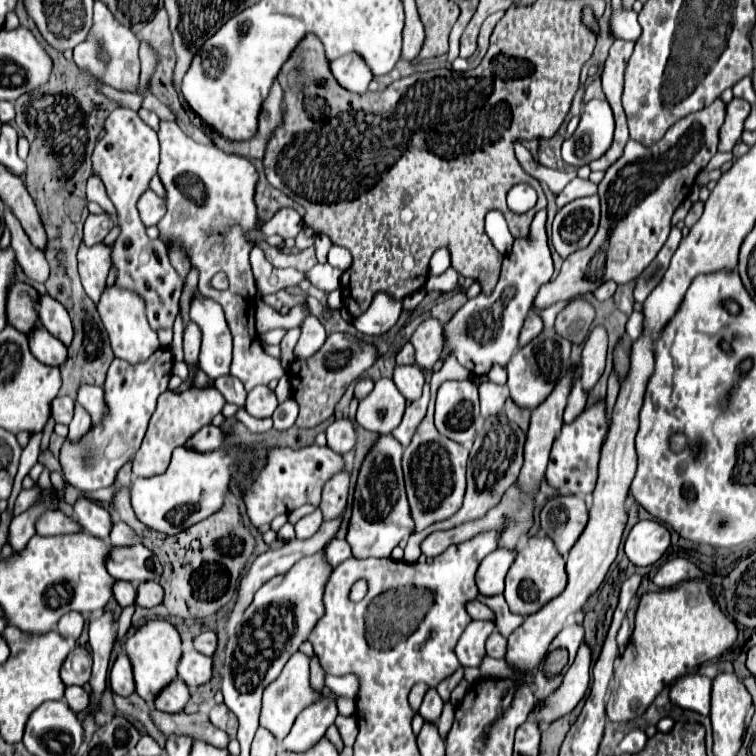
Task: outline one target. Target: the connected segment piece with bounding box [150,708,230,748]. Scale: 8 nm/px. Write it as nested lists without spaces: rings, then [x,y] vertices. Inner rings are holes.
[[[156,708],[150,712],[152,722],[156,724],[156,728],[166,734],[166,736],[190,736],[194,740],[202,740],[208,744],[214,744],[218,748],[226,748],[228,746],[228,736],[218,730],[216,726],[212,726],[212,722],[208,720],[208,716],[204,712],[198,714],[186,714],[186,712],[178,712],[178,714],[166,714],[166,712],[158,712]]]

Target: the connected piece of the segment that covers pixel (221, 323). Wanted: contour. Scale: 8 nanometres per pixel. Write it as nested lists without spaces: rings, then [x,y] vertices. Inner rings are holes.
[[[194,294],[190,300],[190,320],[194,320],[202,330],[200,368],[210,376],[210,380],[228,374],[232,360],[232,340],[222,306],[214,304],[214,300]]]

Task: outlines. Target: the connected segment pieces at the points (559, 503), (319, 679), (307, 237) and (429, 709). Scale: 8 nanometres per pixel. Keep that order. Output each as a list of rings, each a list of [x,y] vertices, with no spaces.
[[[556,496],[544,504],[540,522],[544,534],[554,540],[558,552],[566,558],[588,522],[588,510],[580,496]]]
[[[318,656],[312,658],[312,664],[310,664],[310,682],[316,690],[322,690],[324,688],[324,680],[326,680],[326,672],[320,668],[318,664]]]
[[[302,228],[302,232],[296,236],[296,248],[308,248],[314,246],[314,232],[310,228]]]
[[[430,688],[430,690],[426,692],[426,696],[424,696],[424,702],[422,702],[418,714],[420,714],[426,722],[436,724],[438,718],[440,718],[440,714],[442,714],[442,704],[444,704],[444,702],[442,702],[442,698],[438,696],[438,692],[436,692],[434,688]]]

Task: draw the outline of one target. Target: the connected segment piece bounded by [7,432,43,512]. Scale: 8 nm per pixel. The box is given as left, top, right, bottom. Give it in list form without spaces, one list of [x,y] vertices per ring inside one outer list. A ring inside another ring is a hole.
[[[42,432],[33,434],[27,446],[22,450],[18,471],[14,478],[12,492],[8,499],[7,510],[9,512],[13,511],[13,507],[17,499],[17,496],[23,489],[22,480],[28,475],[32,466],[34,466],[34,464],[38,462],[42,436],[43,436]]]

